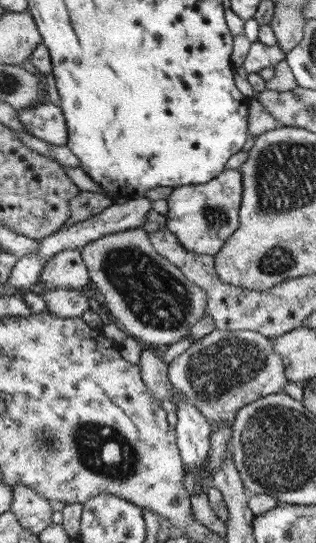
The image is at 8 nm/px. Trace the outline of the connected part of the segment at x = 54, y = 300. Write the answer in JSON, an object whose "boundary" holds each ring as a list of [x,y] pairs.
{"boundary":[[[72,287],[57,288],[43,291],[42,299],[47,305],[48,312],[61,318],[81,317],[89,308],[89,298]]]}

